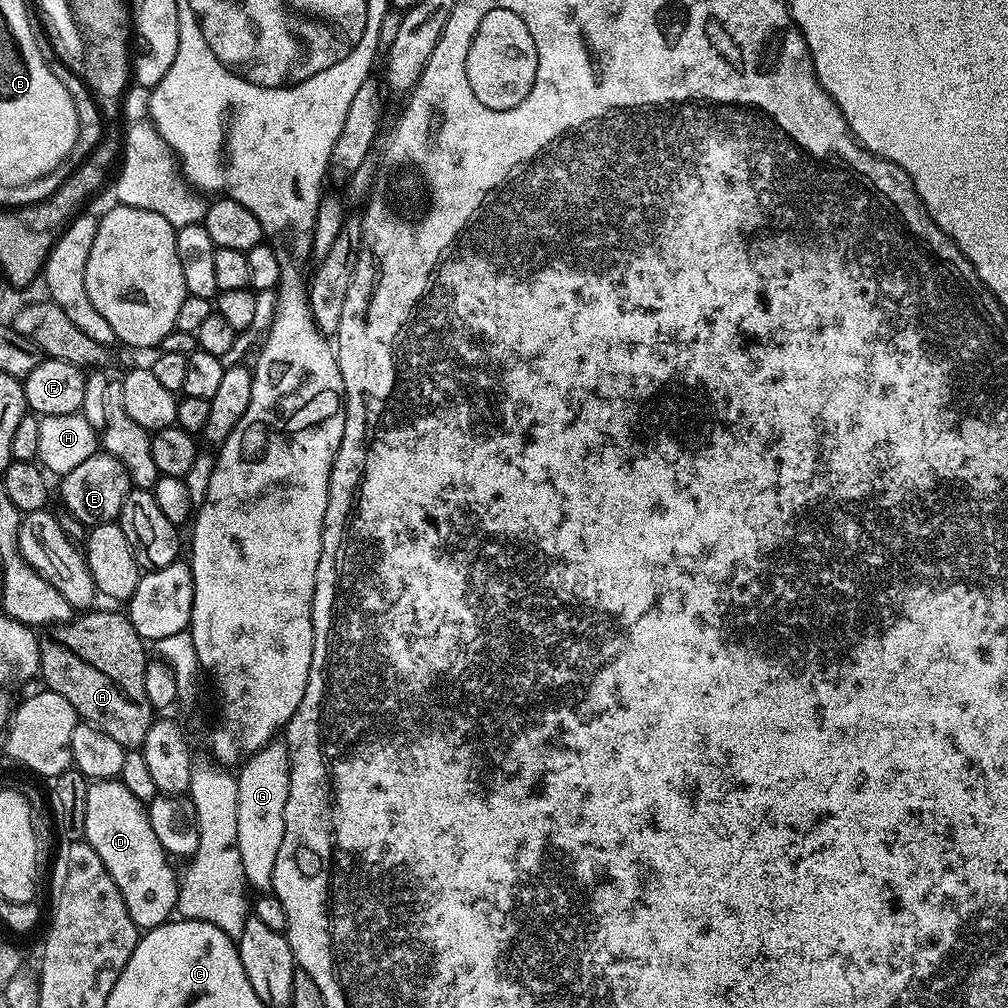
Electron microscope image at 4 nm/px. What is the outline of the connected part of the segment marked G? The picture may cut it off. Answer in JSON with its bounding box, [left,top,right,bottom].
[236,742,290,894]

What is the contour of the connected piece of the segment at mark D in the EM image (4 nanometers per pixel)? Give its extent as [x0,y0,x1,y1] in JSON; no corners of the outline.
[84,779,180,928]

